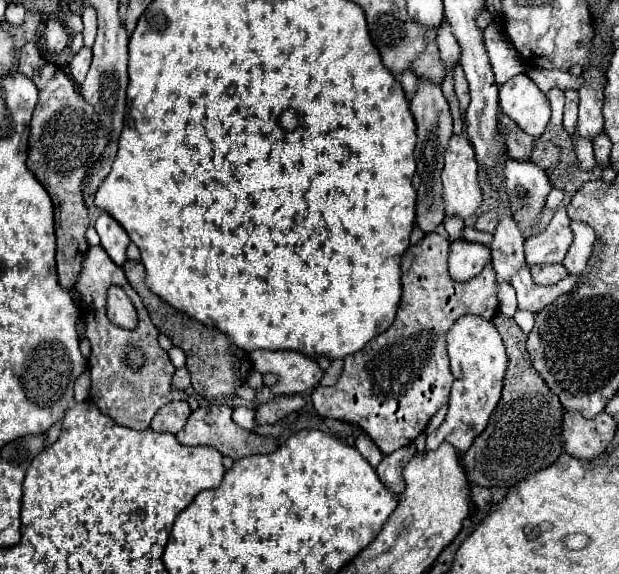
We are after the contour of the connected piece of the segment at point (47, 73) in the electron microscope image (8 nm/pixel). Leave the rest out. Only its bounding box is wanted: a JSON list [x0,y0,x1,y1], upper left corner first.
[18,43,108,291]

